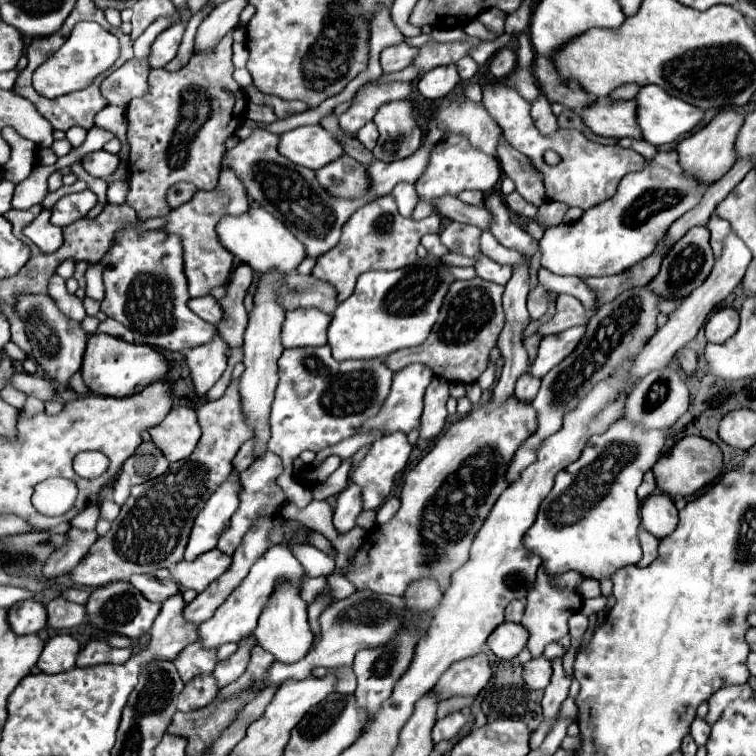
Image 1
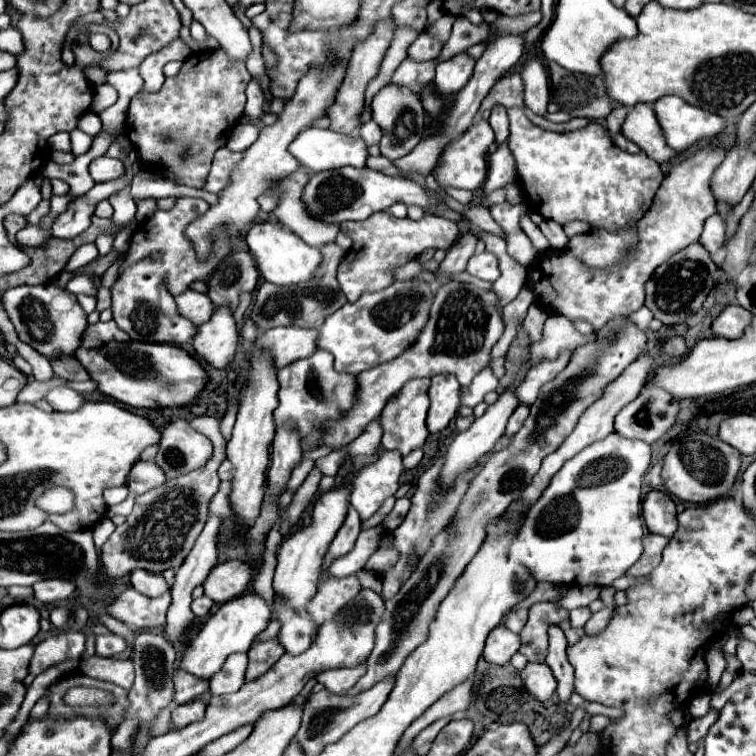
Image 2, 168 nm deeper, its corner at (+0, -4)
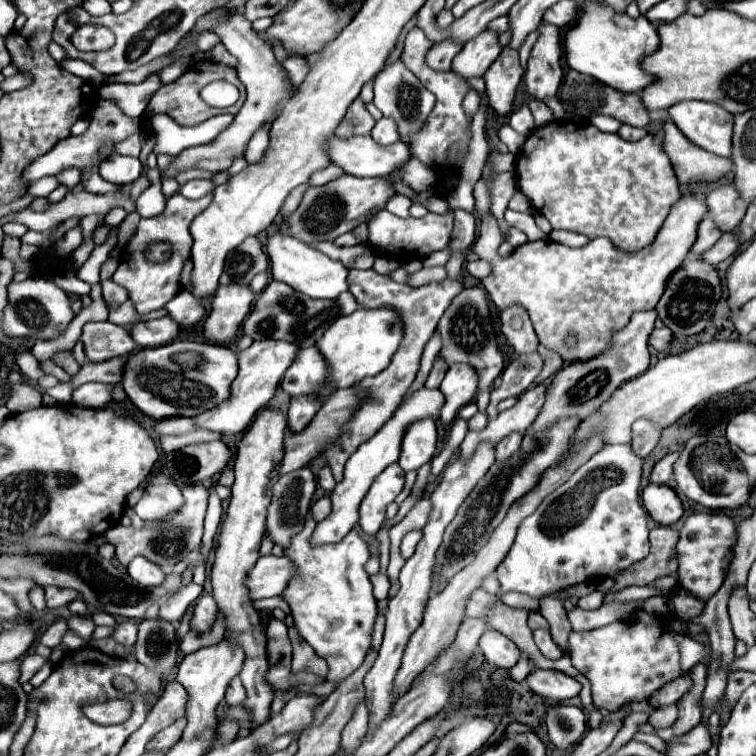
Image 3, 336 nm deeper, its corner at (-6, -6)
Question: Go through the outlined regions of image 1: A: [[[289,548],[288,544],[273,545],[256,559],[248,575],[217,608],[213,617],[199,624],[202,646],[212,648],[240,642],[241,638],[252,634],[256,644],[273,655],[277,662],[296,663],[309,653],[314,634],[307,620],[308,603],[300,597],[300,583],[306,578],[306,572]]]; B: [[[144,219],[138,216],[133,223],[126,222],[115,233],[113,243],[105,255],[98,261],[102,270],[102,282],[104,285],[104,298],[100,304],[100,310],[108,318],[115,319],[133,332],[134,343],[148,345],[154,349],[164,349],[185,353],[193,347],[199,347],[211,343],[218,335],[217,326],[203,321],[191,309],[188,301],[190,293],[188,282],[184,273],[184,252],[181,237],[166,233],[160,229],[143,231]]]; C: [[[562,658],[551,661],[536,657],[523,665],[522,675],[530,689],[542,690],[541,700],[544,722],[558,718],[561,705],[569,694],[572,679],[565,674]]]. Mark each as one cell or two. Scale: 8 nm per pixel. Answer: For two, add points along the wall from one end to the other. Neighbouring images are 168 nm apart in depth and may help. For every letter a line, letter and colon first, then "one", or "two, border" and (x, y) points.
A: two, border (299, 586), (282, 582), (275, 588), (258, 616), (256, 627), (252, 634)
B: one
C: two, border (551, 661), (551, 676), (543, 690)

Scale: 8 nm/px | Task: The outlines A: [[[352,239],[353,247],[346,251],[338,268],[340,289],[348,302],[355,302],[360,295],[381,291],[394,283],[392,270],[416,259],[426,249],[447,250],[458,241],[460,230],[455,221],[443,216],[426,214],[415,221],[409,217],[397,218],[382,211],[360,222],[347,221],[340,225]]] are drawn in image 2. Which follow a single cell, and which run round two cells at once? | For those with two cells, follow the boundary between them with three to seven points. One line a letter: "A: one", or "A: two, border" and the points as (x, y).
A: one

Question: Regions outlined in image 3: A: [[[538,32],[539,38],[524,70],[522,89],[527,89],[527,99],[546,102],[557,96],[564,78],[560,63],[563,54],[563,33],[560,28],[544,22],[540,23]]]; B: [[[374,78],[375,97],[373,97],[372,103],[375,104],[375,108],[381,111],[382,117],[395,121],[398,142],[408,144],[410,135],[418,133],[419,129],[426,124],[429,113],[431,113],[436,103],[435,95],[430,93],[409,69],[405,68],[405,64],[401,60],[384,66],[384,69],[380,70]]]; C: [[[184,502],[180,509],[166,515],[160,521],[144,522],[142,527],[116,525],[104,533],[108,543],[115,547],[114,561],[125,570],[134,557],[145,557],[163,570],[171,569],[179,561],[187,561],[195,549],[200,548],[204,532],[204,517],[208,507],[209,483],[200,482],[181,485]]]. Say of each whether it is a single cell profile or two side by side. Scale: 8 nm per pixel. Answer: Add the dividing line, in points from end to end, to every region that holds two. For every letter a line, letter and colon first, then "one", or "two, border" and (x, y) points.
A: one
B: one
C: one

